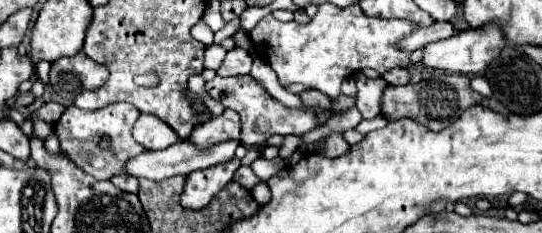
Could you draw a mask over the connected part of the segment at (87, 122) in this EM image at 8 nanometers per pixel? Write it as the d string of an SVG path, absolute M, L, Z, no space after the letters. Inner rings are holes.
M116 102L102 110L80 110L76 106L70 106L62 114L62 118L54 124L54 130L60 138L62 152L68 158L72 158L72 162L78 168L92 174L96 180L110 180L112 176L126 174L124 164L132 160L134 156L138 156L140 152L146 152L146 148L132 138L132 124L138 120L138 116L140 112L128 102ZM104 136L112 138L110 148L98 146Z

